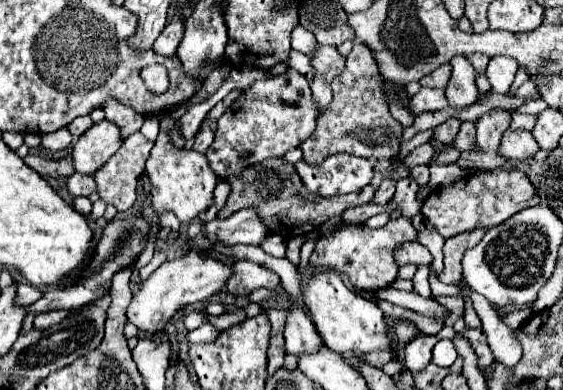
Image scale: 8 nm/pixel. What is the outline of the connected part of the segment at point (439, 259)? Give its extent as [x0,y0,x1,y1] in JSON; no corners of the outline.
[412,213,444,277]

